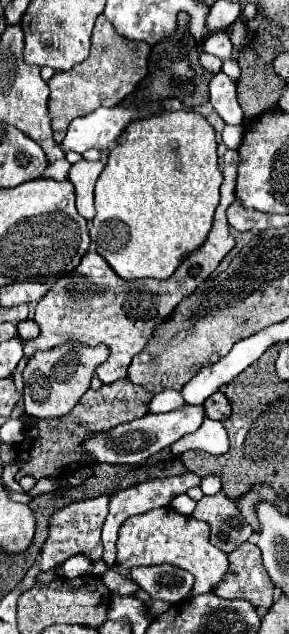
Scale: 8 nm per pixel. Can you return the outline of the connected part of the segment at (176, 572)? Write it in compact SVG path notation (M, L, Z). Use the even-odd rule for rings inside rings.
M153 565L153 567L135 567L131 571L131 579L145 589L151 599L163 599L169 603L183 601L193 587L195 577L185 571L177 569L175 565Z

